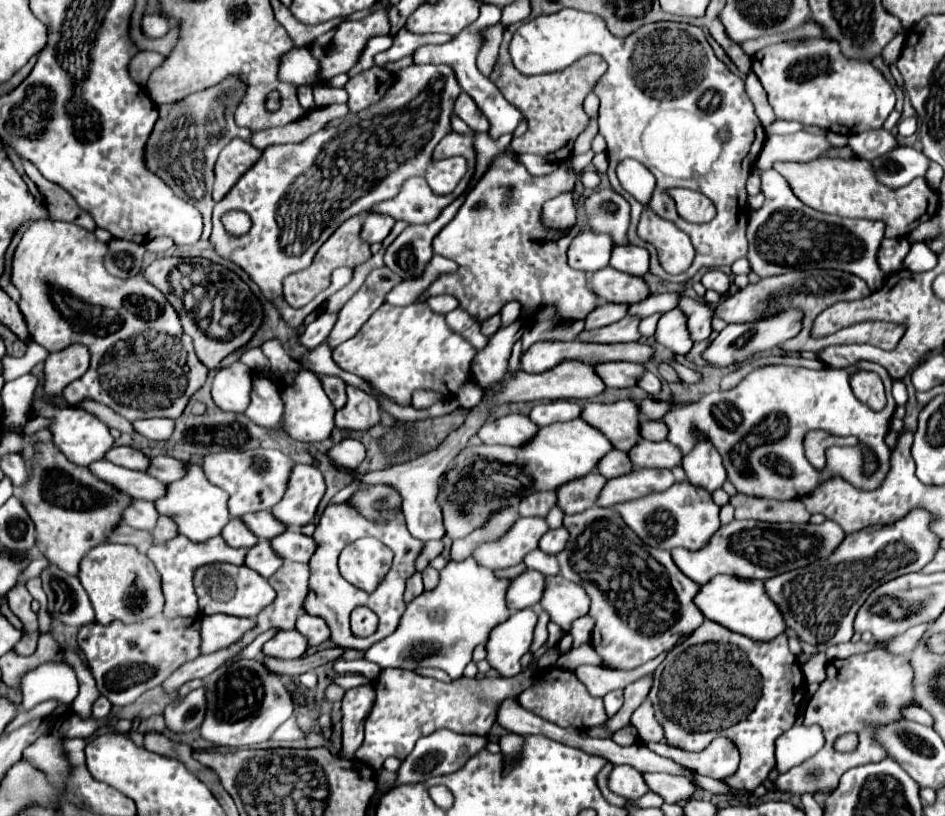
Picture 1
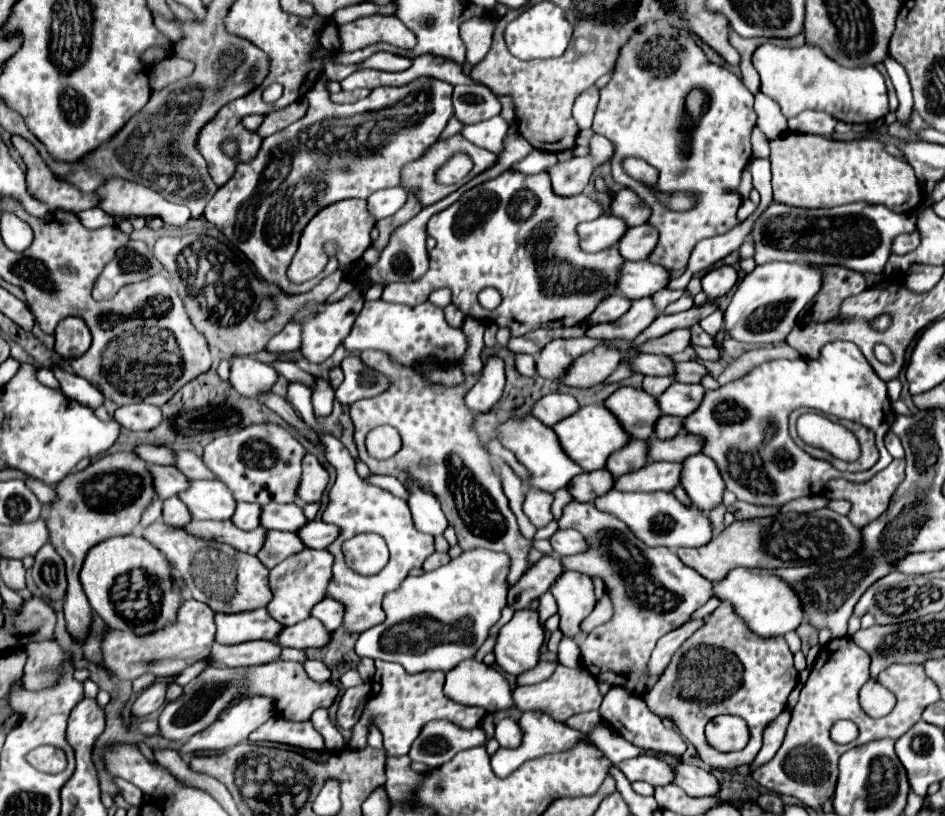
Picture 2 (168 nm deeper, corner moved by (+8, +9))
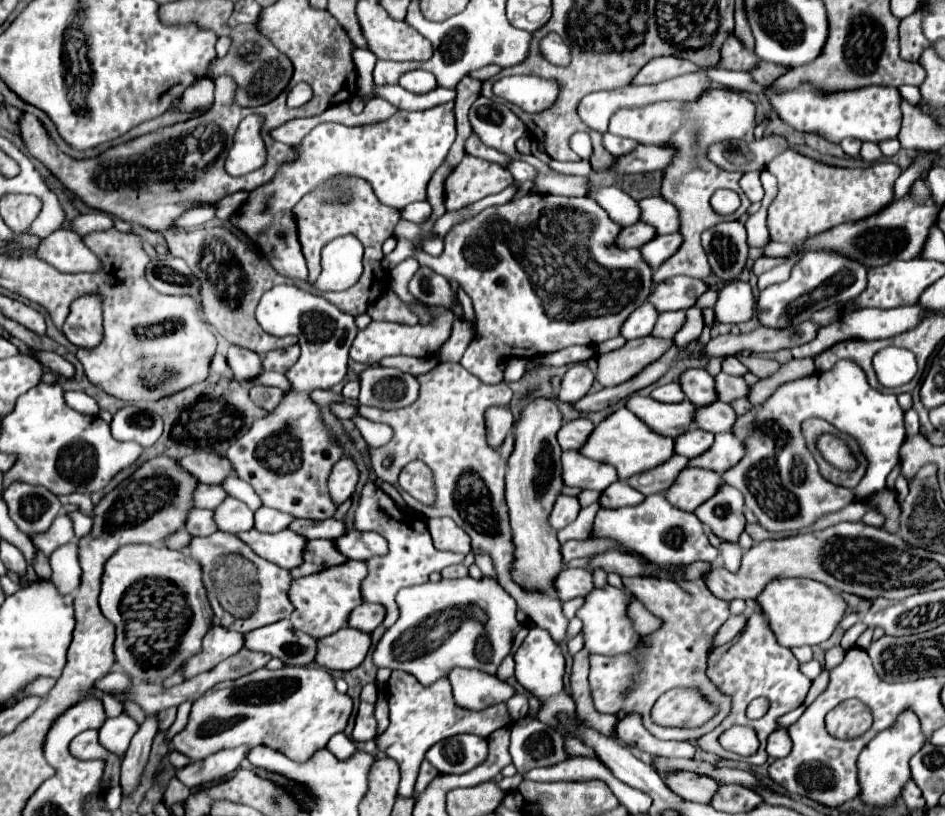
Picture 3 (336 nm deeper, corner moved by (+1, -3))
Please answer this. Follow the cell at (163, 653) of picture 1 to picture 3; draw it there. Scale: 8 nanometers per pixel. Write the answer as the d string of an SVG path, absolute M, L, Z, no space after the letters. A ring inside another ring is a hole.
M213 624L209 632L205 632L201 652L197 652L197 656L191 656L179 668L179 672L183 674L185 680L193 678L201 672L215 668L219 662L233 656L241 648L243 648L243 636L239 632L229 632L229 628L221 628L219 624Z

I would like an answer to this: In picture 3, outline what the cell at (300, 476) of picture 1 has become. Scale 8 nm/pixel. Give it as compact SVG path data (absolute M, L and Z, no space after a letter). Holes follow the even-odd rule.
M341 458L333 466L333 472L329 474L329 496L333 504L339 506L353 494L357 478L359 478L359 472L351 458Z

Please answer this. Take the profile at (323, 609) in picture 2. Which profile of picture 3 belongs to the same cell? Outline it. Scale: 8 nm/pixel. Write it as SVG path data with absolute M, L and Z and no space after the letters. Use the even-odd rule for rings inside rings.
M359 604L353 608L353 614L349 614L349 628L361 628L361 632L373 632L385 616L383 606L379 604Z

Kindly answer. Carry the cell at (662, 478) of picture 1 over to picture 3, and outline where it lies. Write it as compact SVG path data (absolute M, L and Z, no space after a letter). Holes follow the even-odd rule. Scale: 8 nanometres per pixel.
M685 468L681 476L663 492L665 498L671 500L675 508L681 508L685 512L693 512L699 504L709 500L715 490L721 484L721 476L713 470L703 470L703 468Z

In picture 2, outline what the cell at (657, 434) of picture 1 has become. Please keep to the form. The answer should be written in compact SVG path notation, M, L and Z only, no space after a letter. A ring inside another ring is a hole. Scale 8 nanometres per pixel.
M662 416L662 420L658 420L656 424L656 436L660 440L670 440L678 436L682 430L684 430L684 420L676 416Z

